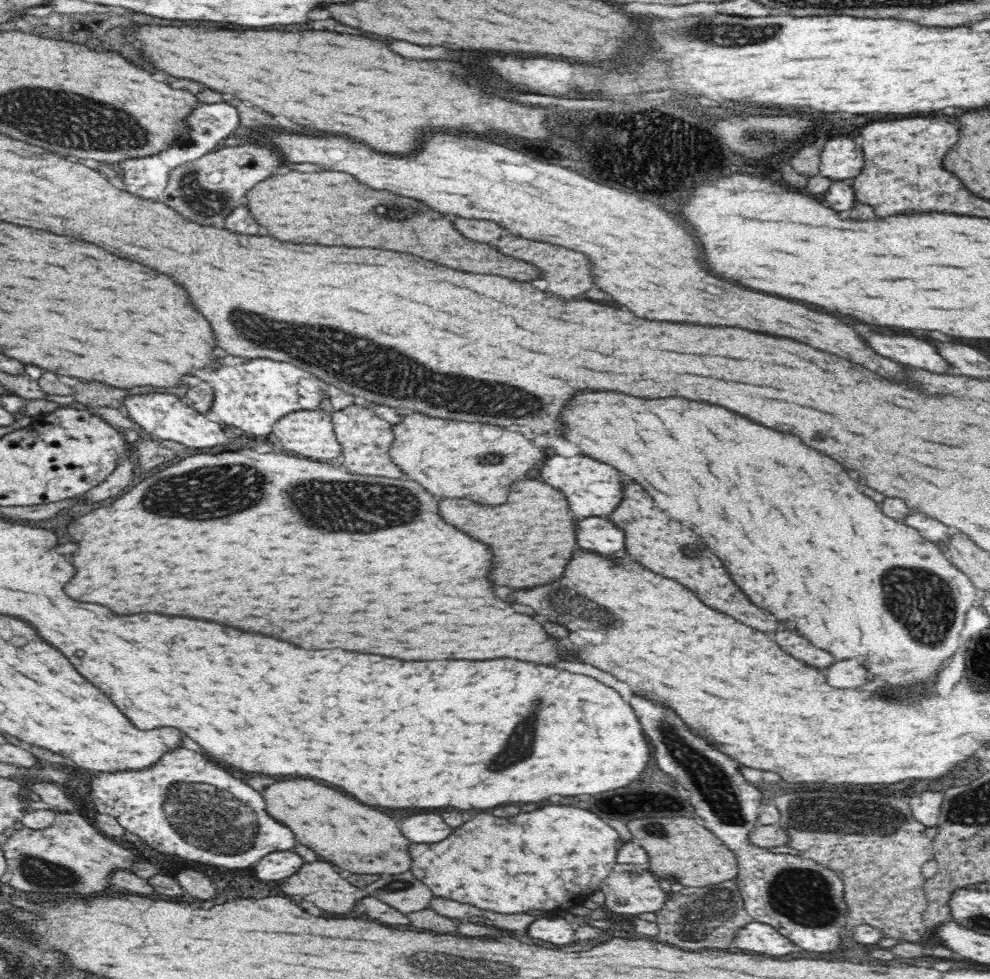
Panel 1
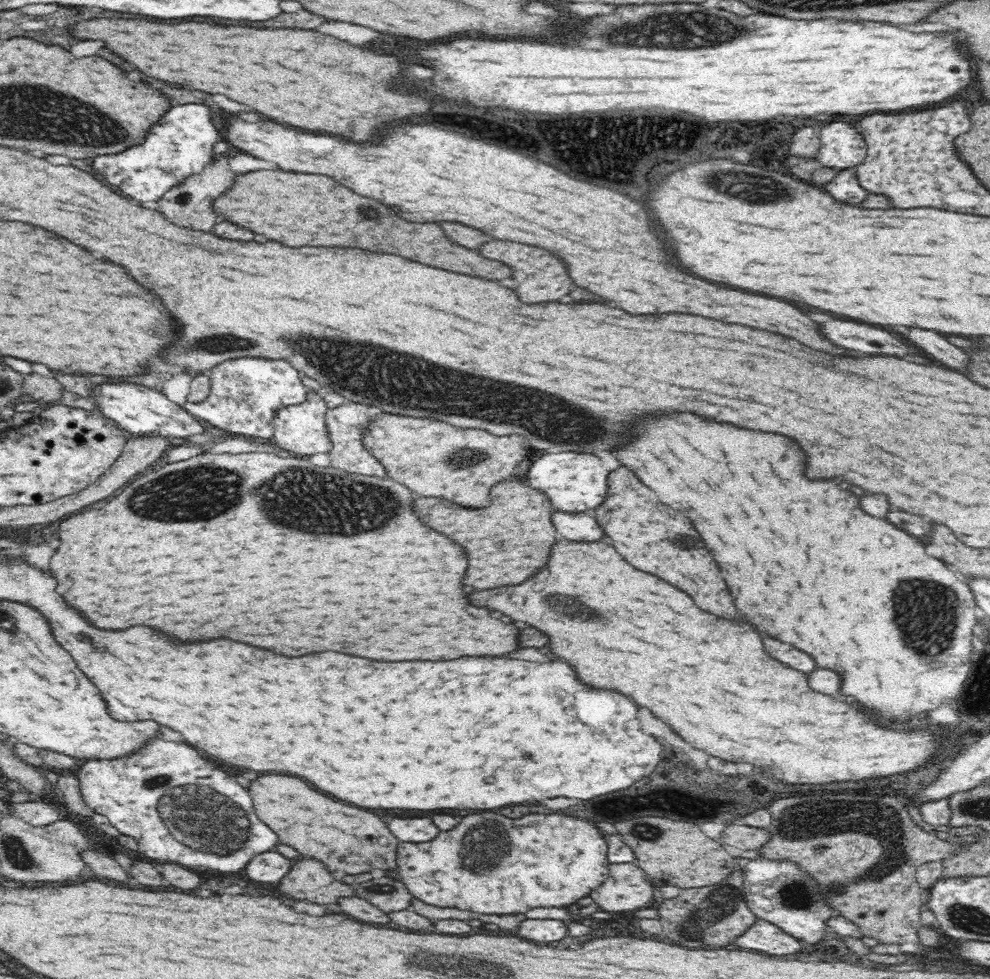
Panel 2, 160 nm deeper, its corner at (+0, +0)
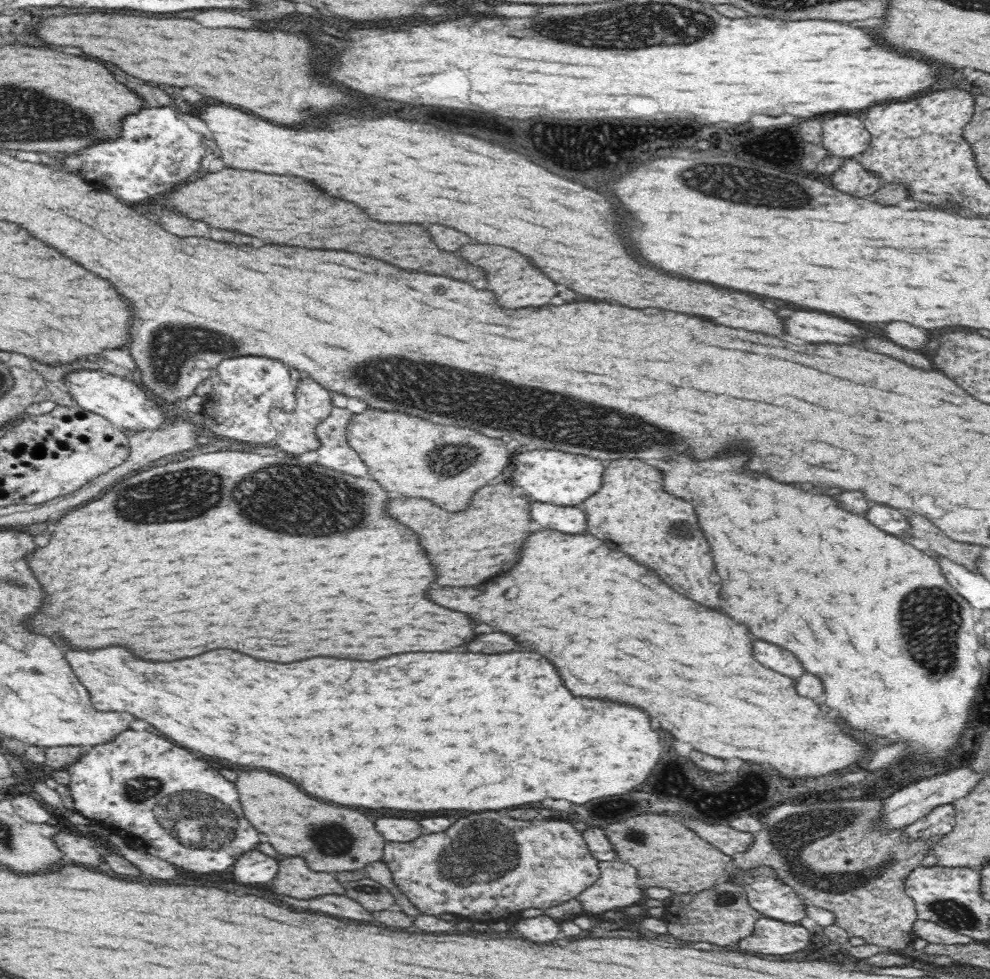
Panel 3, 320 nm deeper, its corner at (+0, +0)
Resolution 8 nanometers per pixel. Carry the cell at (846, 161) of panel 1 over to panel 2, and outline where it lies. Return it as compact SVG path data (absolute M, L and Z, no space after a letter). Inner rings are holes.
M830 122L818 130L821 142L817 159L831 169L852 169L864 162L867 142L861 132L848 122Z

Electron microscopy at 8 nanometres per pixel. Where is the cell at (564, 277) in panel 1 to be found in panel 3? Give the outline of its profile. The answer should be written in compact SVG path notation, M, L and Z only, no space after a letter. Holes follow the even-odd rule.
M468 244L460 248L460 256L474 266L484 268L486 272L486 290L492 290L498 298L502 308L526 308L526 306L542 306L548 304L552 296L556 296L556 284L550 282L544 274L540 274L528 258L522 254L502 248L502 246L482 246L482 244Z

